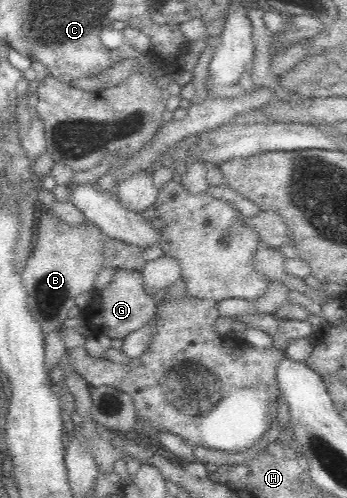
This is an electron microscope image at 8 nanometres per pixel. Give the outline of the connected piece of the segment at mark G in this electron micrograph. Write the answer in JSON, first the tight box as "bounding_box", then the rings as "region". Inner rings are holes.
{"bounding_box":[81,269,156,340],"region":[[[117,269],[108,285],[94,291],[92,303],[81,312],[91,335],[102,334],[111,340],[124,339],[128,333],[141,329],[156,317],[156,302],[141,277],[138,270]]]}

